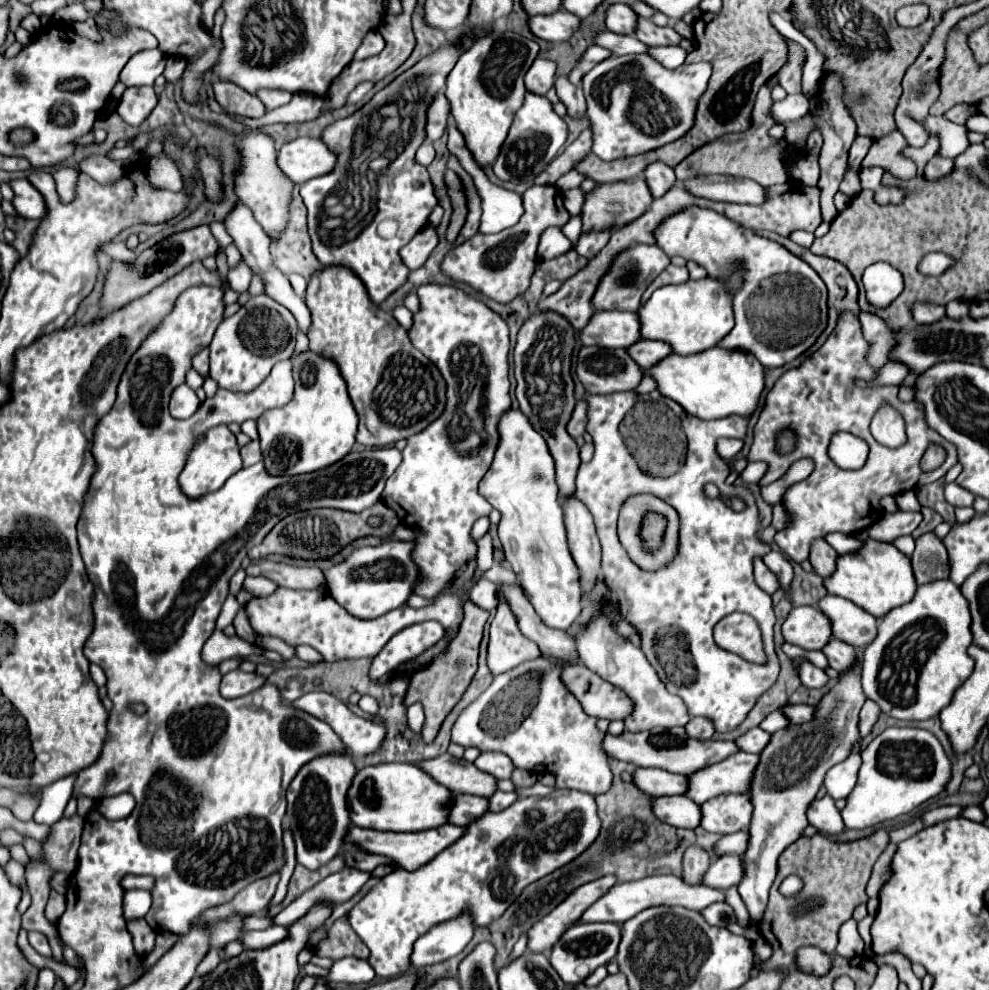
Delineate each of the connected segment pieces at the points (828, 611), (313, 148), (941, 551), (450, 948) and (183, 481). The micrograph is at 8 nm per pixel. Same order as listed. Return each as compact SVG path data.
M828 594L818 602L818 608L828 616L832 636L860 652L876 638L876 618L850 600Z
M296 138L278 152L276 164L292 182L304 184L332 172L336 154L318 138Z
M924 534L916 540L912 554L912 568L916 584L930 584L932 580L948 578L948 554L942 540L936 534Z
M468 912L464 916L458 916L456 920L436 924L436 928L430 928L430 932L426 932L424 936L420 936L420 940L416 940L412 954L412 968L436 964L460 954L472 940L472 934L474 924Z
M220 424L220 426L210 428L200 440L196 440L192 450L188 452L186 464L178 476L178 484L180 484L182 492L190 498L200 498L208 492L218 490L232 474L236 474L242 468L242 460L240 460L238 450L240 448L236 444L236 436L228 430L228 426Z

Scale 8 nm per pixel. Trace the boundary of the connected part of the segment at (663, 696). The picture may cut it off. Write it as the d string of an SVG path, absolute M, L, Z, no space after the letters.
M606 618L594 620L576 640L580 660L602 680L614 684L626 696L632 700L632 714L624 718L624 728L630 732L640 732L640 730L650 730L654 726L664 726L664 728L674 728L674 726L686 726L690 720L690 714L686 712L684 702L670 694L662 680L656 676L656 670L650 666L646 656L638 646L632 646L624 636L616 634L610 628L610 622Z

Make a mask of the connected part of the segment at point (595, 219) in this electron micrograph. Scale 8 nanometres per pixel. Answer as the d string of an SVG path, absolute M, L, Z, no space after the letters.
M644 176L634 178L634 180L624 180L624 182L606 182L598 184L592 192L584 194L584 204L582 204L582 232L596 232L596 228L622 228L624 224L630 224L636 220L636 216L642 216L650 204L652 204L652 194L650 188L644 180Z

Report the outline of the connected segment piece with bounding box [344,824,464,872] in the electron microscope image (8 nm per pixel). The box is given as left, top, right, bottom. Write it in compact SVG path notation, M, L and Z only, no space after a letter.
M444 824L440 828L432 828L432 830L420 830L420 832L378 832L378 830L366 830L366 828L358 828L352 826L348 830L348 836L344 838L344 842L356 844L358 848L370 852L370 854L384 854L392 860L396 860L404 870L412 872L420 866L424 866L426 862L430 862L436 854L440 854L446 846L454 844L460 836L464 834L464 828L460 826L452 826L452 824Z

